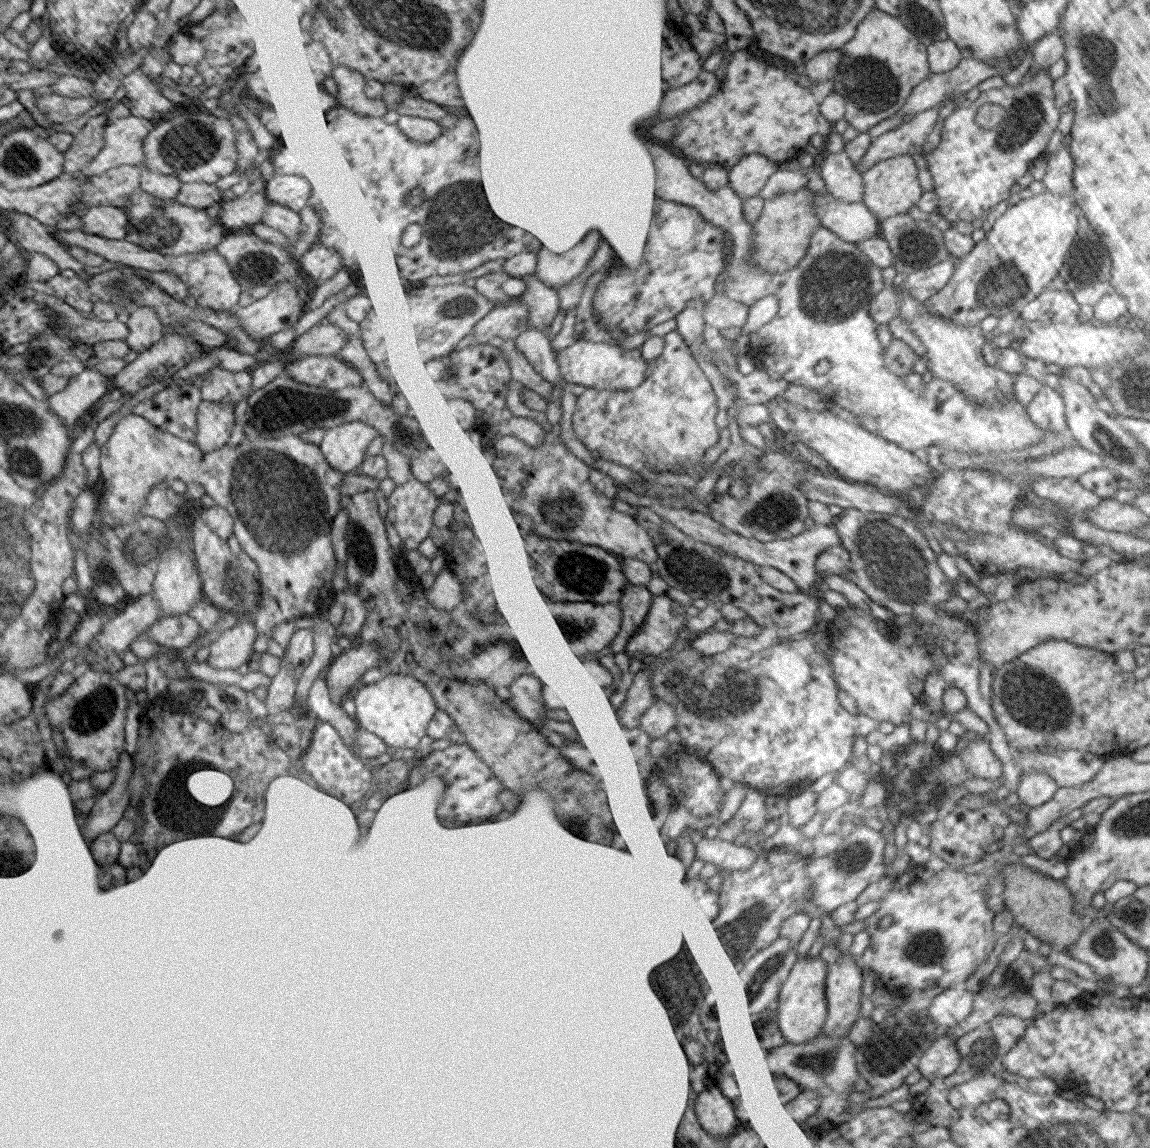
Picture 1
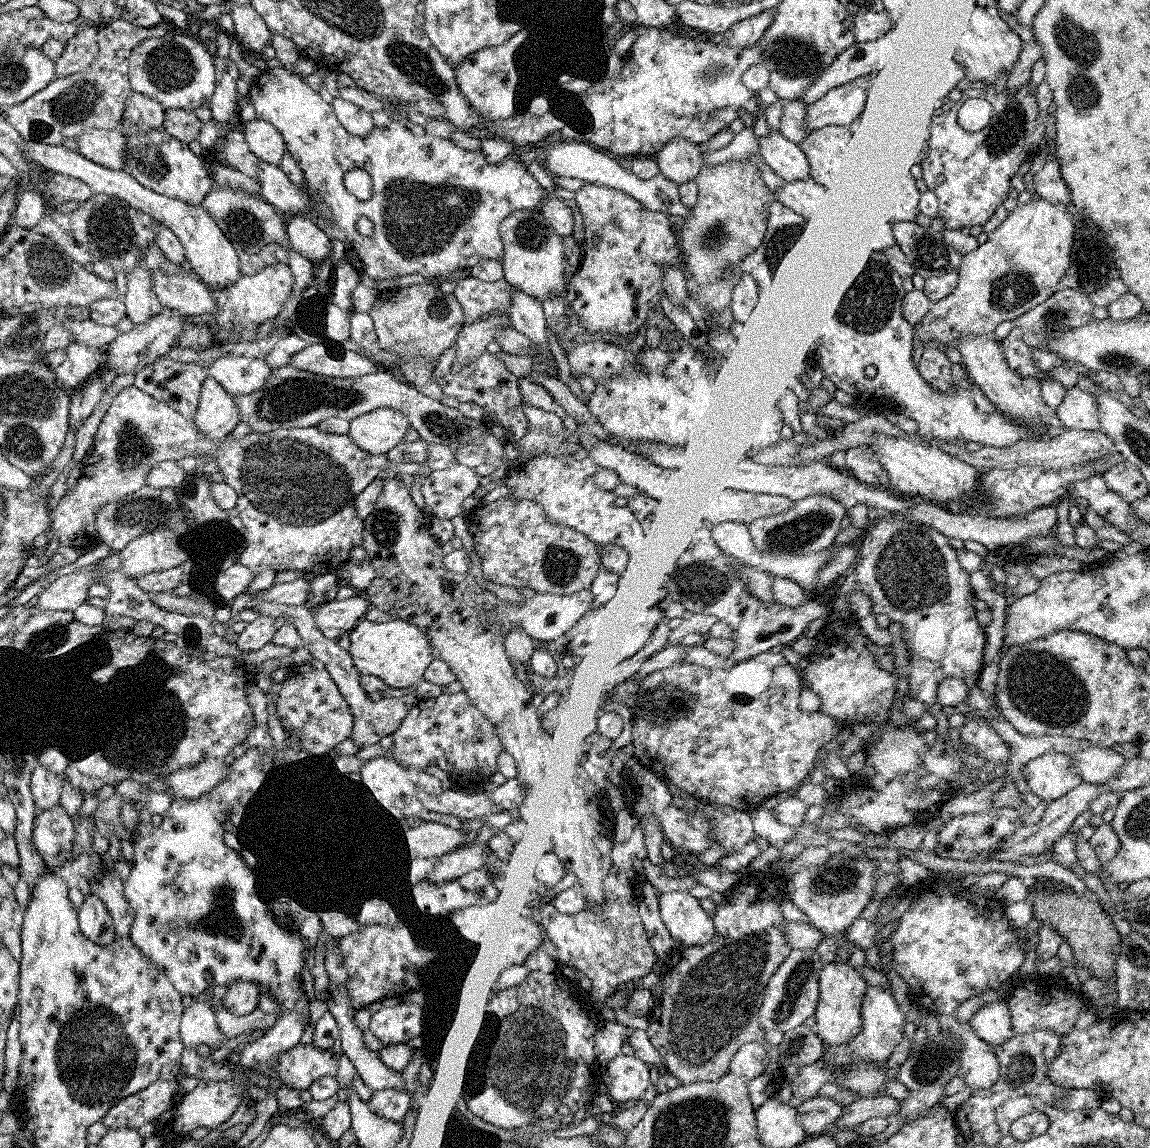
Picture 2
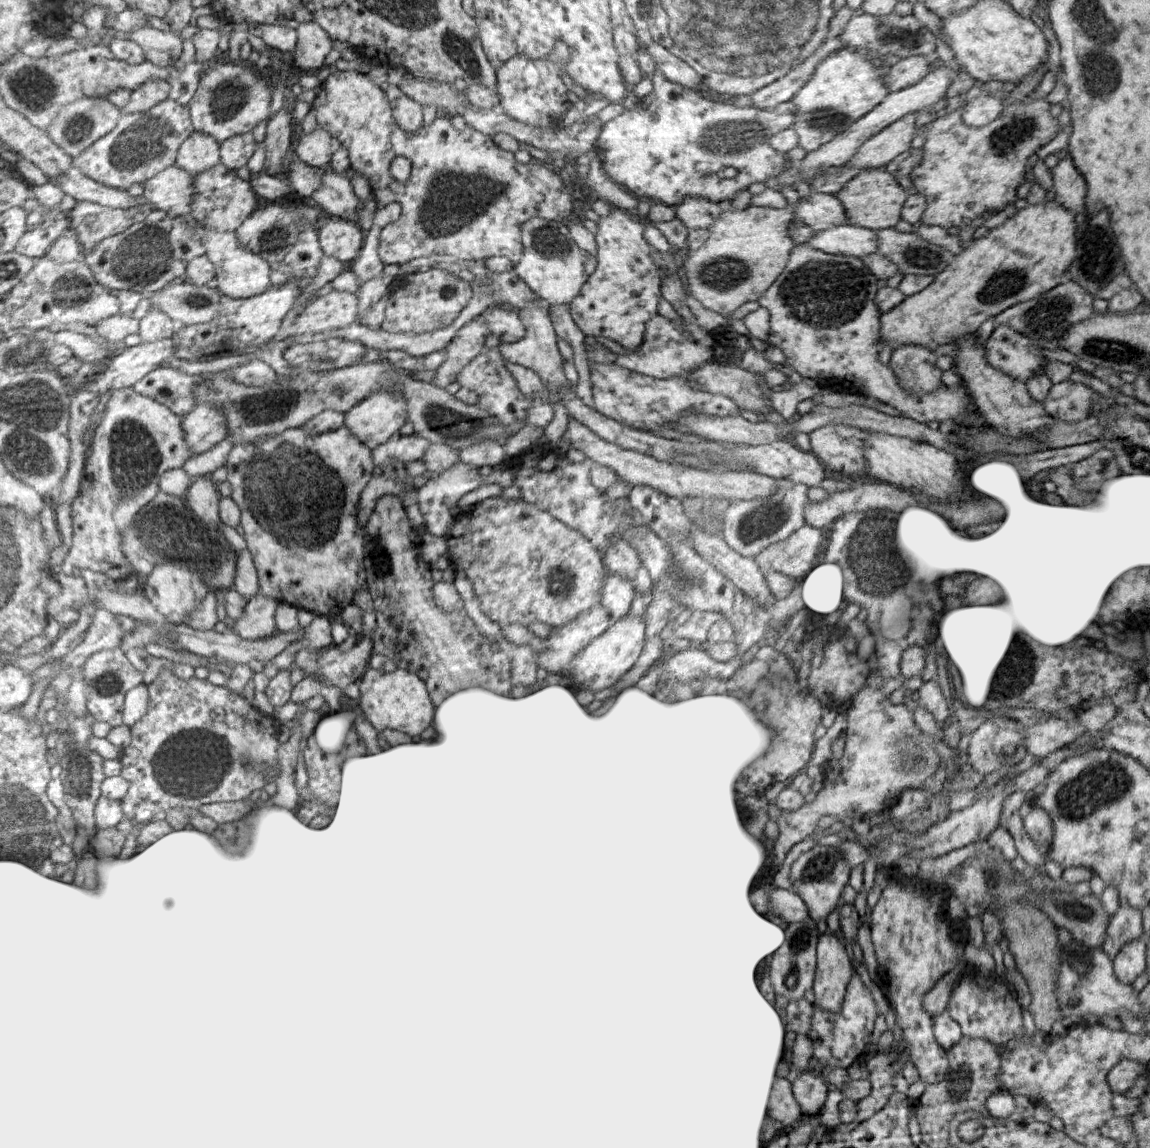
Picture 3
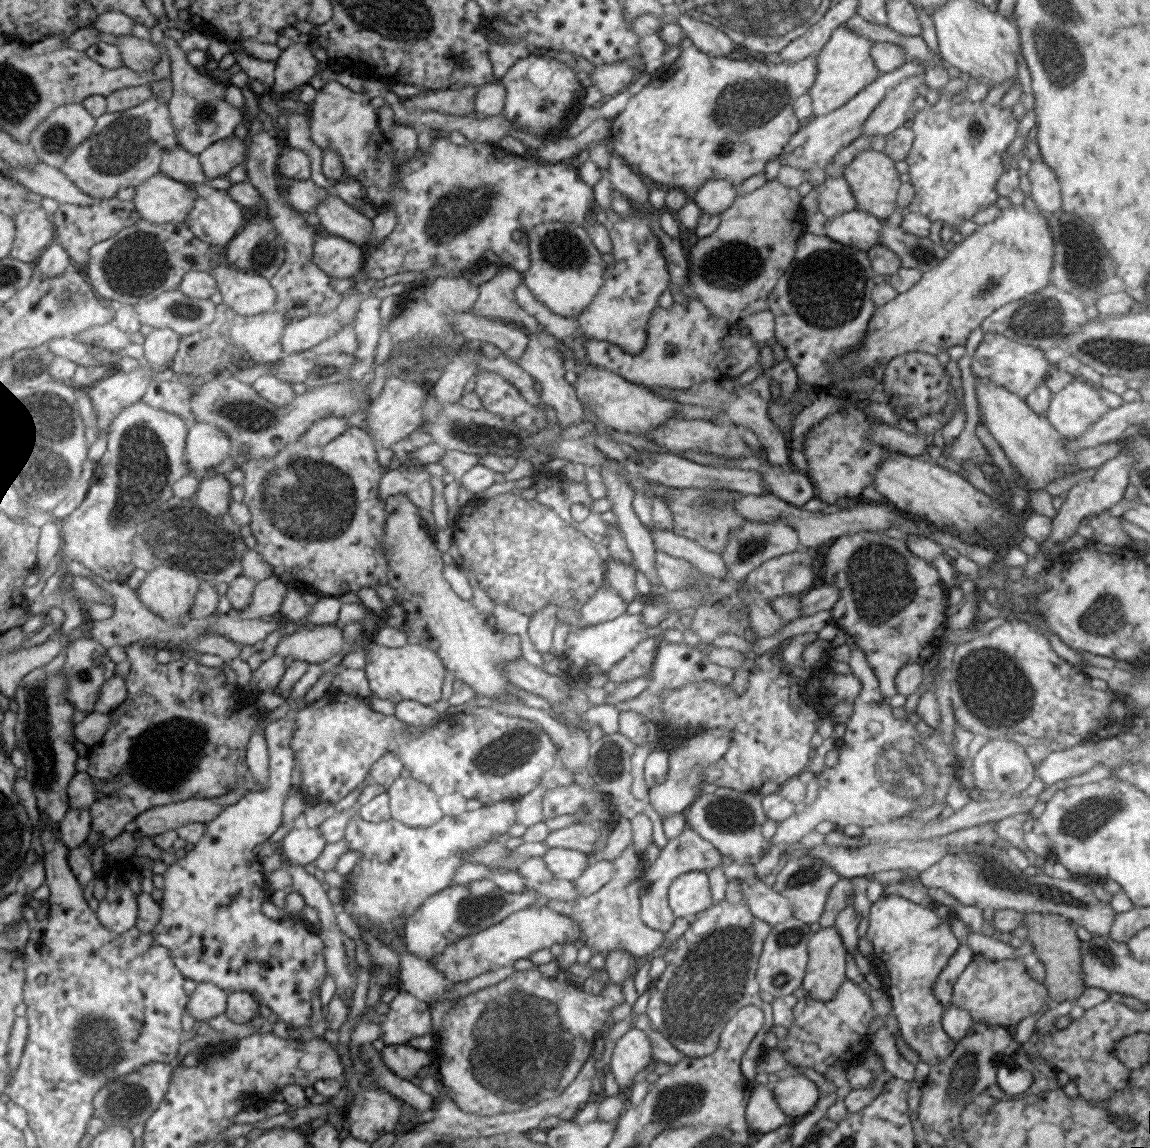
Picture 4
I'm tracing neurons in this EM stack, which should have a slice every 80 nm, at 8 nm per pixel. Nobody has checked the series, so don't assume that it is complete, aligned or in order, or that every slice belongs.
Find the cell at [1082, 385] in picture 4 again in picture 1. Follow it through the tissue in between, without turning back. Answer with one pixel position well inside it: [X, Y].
[1047, 411]

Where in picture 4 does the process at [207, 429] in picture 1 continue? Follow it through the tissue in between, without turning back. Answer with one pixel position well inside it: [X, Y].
[206, 447]

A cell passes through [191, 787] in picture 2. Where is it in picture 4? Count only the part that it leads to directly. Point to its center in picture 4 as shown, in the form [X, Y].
[171, 817]

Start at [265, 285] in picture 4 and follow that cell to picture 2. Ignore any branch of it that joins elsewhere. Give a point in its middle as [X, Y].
[213, 257]

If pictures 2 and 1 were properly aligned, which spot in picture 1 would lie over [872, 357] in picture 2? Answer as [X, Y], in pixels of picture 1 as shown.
[829, 349]

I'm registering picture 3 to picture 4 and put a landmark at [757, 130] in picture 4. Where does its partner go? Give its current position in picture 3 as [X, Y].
[738, 161]

